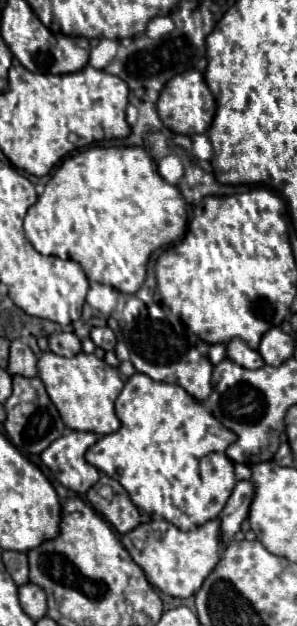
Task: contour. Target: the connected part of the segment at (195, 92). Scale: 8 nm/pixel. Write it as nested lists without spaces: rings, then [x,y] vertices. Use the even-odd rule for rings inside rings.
[[[186,70],[186,72],[178,74],[160,92],[160,98],[158,98],[158,116],[164,122],[164,126],[170,128],[176,134],[186,134],[186,136],[204,134],[208,130],[208,126],[212,124],[214,114],[216,114],[214,96],[208,90],[202,72],[198,72],[198,70]]]

